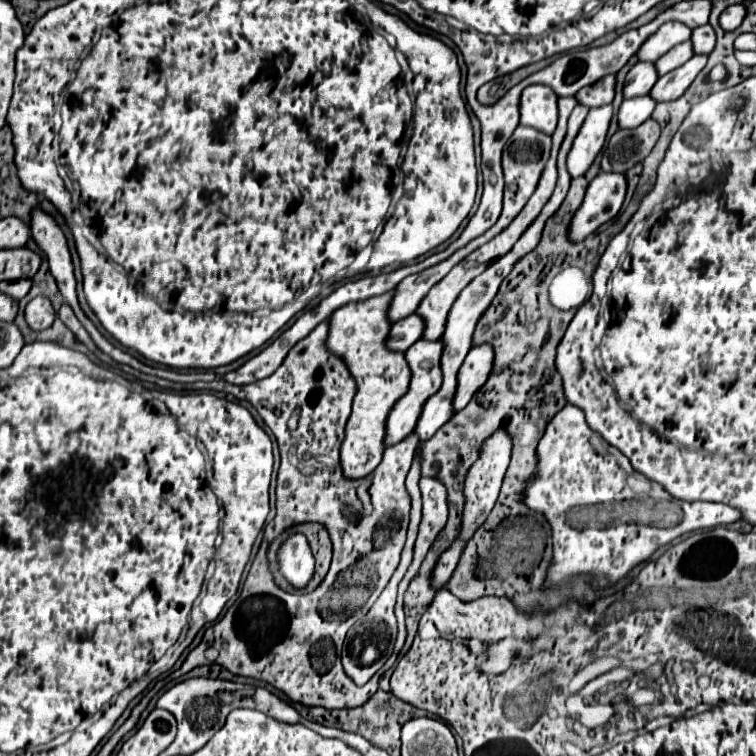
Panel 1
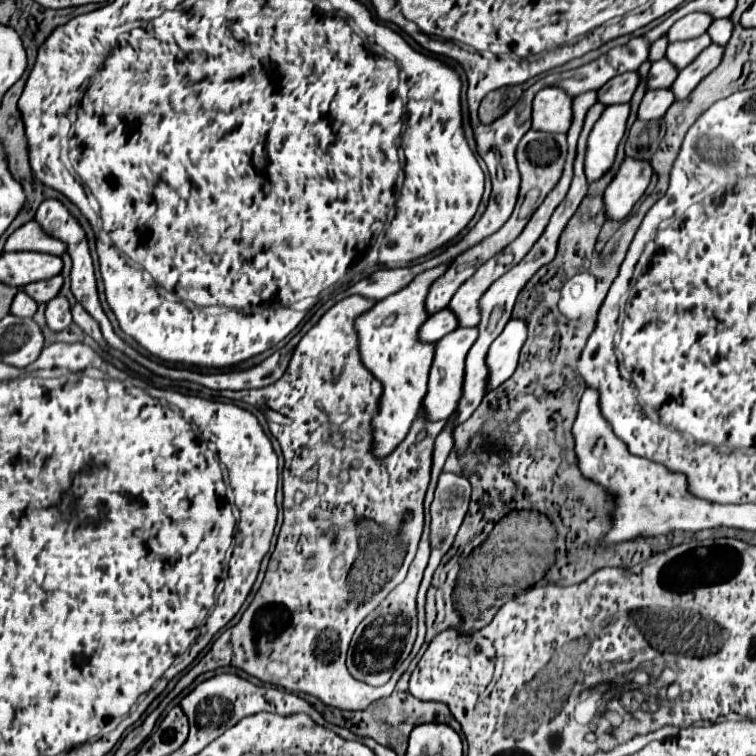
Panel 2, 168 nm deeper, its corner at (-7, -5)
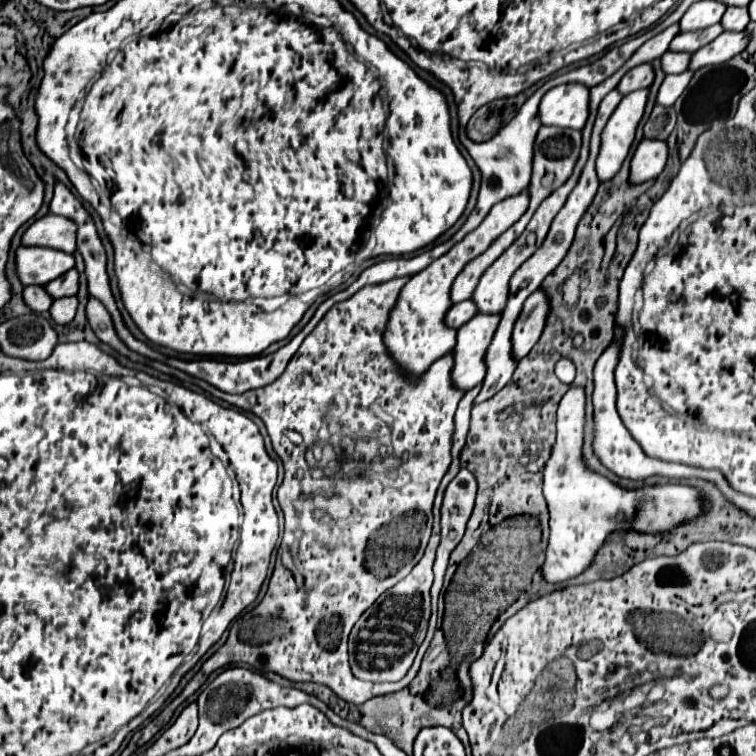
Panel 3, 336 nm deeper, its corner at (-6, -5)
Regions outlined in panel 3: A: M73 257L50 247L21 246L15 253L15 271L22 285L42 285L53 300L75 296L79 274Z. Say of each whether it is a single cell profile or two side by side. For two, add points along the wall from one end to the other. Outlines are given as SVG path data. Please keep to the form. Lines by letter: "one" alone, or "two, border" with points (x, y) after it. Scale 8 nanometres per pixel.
A: two, border (73, 268), (69, 268), (44, 286)

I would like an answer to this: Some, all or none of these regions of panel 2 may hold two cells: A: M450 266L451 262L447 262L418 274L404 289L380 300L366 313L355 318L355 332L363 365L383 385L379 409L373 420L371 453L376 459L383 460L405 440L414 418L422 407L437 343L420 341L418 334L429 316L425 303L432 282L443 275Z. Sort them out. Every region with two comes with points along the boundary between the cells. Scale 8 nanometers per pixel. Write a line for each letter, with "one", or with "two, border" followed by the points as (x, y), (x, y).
A: one

